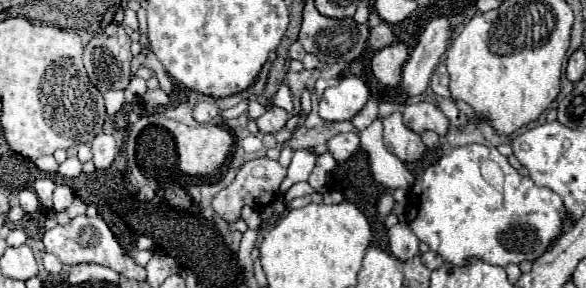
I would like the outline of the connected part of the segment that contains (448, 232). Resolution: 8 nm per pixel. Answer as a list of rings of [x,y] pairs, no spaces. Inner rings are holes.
[[[467,144],[451,148],[435,164],[431,164],[421,178],[415,180],[409,192],[407,224],[413,234],[425,242],[433,252],[441,254],[445,262],[453,266],[465,266],[477,258],[493,266],[521,264],[523,260],[535,260],[563,232],[565,206],[563,200],[549,188],[535,186],[529,176],[521,176],[497,148],[483,144]]]

